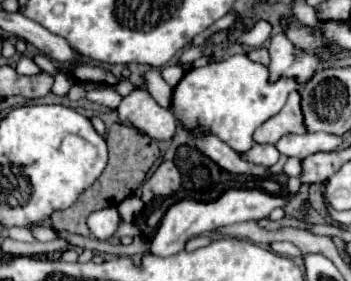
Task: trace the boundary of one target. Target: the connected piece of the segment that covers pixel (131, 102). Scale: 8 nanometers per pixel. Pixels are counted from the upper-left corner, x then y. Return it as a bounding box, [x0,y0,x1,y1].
[116,89,178,141]

